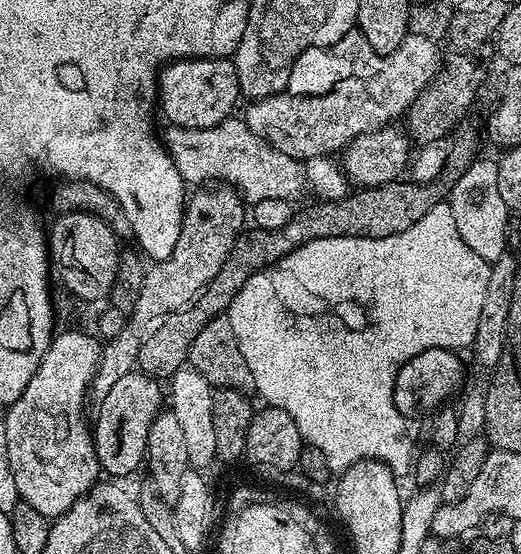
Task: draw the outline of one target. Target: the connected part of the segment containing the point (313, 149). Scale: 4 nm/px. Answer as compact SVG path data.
M351 30L343 37L339 37L339 41L335 41L329 48L320 52L321 60L316 63L315 60L309 59L313 57L305 57L300 60L300 70L313 71L317 67L317 84L313 87L313 95L289 95L290 93L282 93L273 95L270 99L258 99L248 104L249 108L243 112L245 124L252 129L255 135L258 135L262 141L269 143L275 149L279 149L279 153L287 153L292 159L298 161L316 161L322 157L332 156L332 151L336 153L344 152L350 143L361 138L362 135L370 135L372 131L378 131L381 127L390 126L394 121L399 120L408 112L409 107L419 97L420 93L439 72L439 47L436 42L427 37L419 37L418 35L408 34L399 45L399 49L395 49L390 55L381 55L378 51L373 51L371 45L367 45L367 37L363 37L363 33L359 30Z

